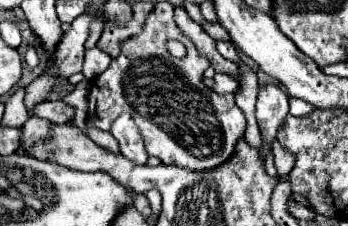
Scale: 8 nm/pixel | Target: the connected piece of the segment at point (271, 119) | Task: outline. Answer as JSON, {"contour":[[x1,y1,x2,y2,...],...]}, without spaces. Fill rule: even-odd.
{"contour":[[265,83,259,89,259,97,257,97,257,121,263,137,263,145,259,149,261,157,265,157,265,151,269,151,269,145,275,139,277,129,287,117,287,113,289,113,287,93,275,83]]}

